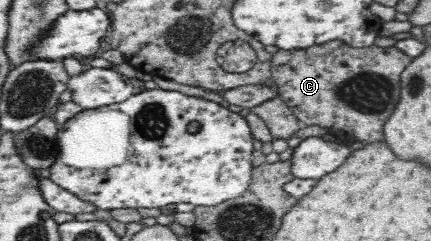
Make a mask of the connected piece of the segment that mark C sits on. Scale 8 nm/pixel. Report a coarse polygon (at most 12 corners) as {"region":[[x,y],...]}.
{"region":[[337,39],[272,54],[302,125],[383,140],[412,60]]}

